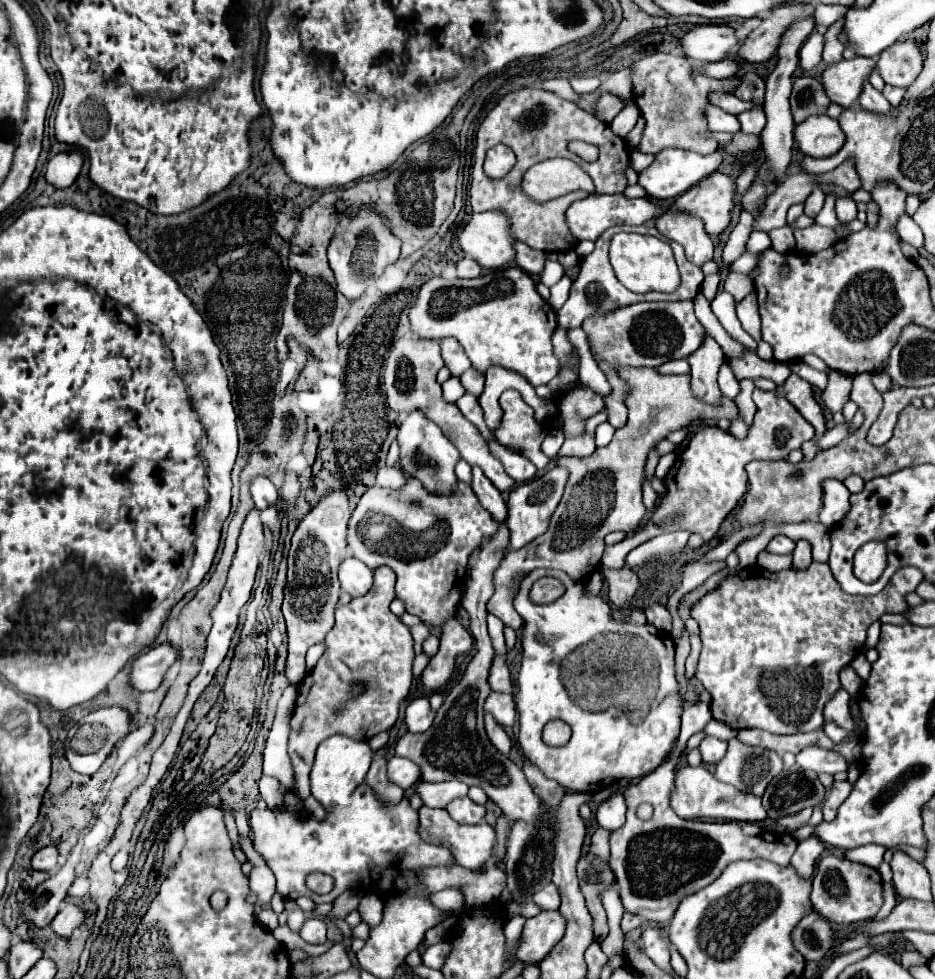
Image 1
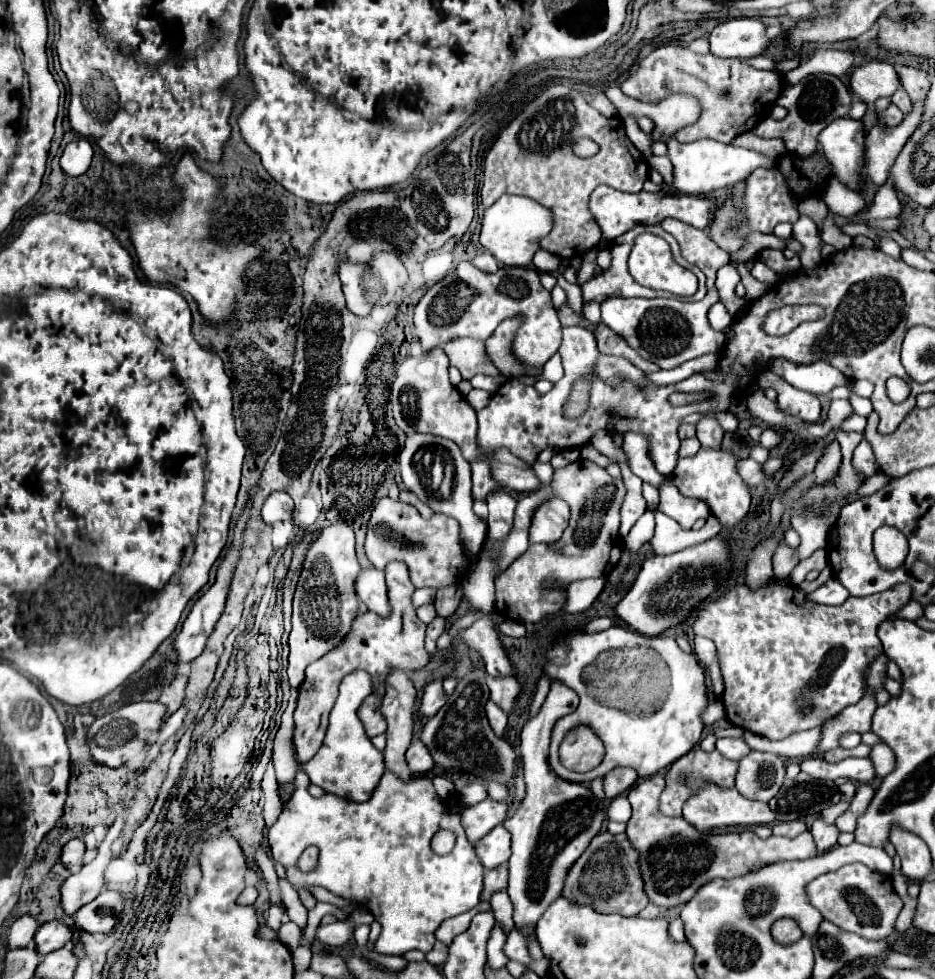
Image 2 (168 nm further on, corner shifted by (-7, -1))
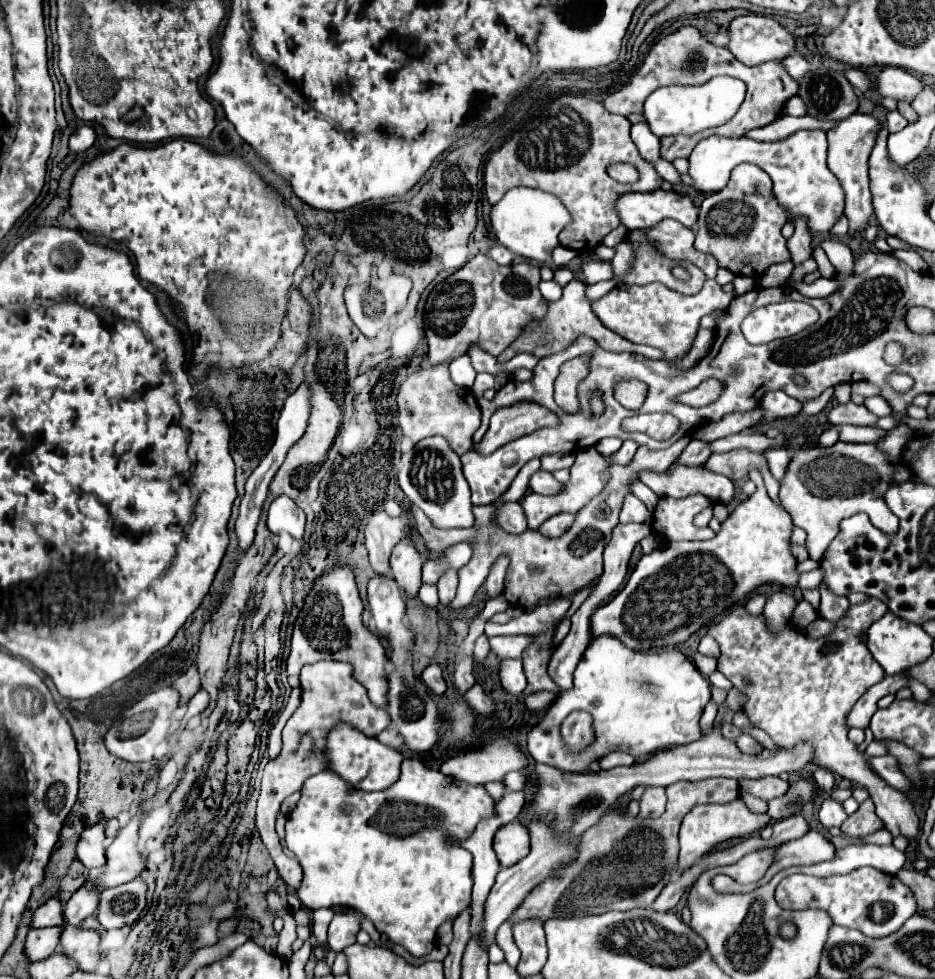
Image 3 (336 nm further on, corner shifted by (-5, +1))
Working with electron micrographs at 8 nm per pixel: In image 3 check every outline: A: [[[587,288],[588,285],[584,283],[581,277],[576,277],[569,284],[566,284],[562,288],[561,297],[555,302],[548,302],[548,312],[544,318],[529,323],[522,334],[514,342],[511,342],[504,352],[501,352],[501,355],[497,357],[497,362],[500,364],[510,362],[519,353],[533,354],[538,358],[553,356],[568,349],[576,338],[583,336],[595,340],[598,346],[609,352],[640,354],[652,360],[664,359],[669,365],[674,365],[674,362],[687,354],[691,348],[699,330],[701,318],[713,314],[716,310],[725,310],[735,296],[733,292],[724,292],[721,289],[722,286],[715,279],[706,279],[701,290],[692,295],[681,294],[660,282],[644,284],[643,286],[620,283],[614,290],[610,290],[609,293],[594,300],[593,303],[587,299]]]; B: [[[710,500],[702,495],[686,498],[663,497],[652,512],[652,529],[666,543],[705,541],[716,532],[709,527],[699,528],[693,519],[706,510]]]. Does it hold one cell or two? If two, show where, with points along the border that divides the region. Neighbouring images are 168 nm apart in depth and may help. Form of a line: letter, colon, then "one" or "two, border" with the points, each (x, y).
A: two, border (591, 303), (593, 314), (604, 327), (630, 341), (659, 348), (664, 358)
B: one

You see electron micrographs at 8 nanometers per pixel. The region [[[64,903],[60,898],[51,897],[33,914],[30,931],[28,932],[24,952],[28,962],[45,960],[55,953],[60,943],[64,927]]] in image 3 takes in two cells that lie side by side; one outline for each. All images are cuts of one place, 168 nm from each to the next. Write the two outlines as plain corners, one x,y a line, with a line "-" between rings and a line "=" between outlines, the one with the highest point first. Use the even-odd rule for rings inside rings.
51,897
43,906
36,909
33,914
32,928
47,928
52,926
62,926
64,924
63,917
64,903
60,898
=
52,926
47,928
32,928
28,932
24,952
28,962
35,963
37,960
45,960
55,953
60,943
64,927

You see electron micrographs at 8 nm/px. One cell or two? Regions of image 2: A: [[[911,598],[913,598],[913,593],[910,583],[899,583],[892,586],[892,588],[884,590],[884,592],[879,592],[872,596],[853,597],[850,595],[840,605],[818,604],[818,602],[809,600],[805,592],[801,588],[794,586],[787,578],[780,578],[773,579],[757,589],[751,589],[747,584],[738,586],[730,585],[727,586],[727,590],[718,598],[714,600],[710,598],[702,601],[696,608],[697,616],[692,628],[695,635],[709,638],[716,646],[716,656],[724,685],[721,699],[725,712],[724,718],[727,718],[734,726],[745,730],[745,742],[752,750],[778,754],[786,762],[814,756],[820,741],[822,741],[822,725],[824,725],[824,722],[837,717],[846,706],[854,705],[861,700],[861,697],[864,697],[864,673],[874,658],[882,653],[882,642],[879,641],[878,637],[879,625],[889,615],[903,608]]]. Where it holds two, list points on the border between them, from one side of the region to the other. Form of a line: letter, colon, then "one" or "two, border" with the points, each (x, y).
A: two, border (821, 726), (817, 725), (775, 740), (751, 731), (745, 731)

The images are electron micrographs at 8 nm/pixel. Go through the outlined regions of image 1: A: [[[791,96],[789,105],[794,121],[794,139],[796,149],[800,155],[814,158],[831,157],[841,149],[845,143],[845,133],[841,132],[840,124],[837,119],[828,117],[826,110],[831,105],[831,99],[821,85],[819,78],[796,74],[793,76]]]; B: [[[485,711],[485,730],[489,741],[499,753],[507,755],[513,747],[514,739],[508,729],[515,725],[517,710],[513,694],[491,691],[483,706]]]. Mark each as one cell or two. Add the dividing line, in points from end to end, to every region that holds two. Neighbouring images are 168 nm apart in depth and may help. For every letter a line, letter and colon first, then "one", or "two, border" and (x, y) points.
A: two, border (824, 114), (811, 114), (795, 126)
B: two, border (485, 712), (488, 712), (507, 729)

